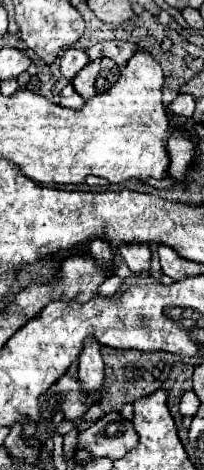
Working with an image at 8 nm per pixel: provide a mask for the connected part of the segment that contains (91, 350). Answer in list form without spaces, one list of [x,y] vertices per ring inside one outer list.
[[[87,336],[83,342],[83,352],[79,356],[79,380],[83,382],[83,390],[91,396],[93,390],[99,390],[103,384],[103,360],[99,352],[99,344],[95,338]]]

